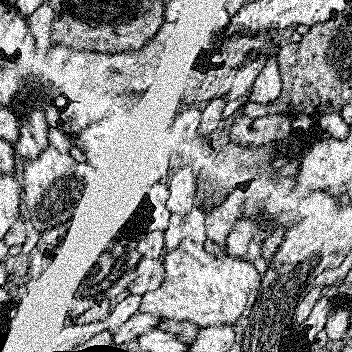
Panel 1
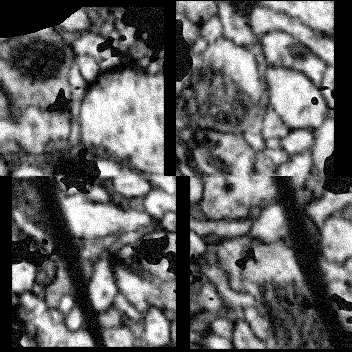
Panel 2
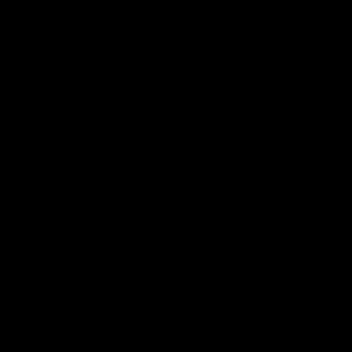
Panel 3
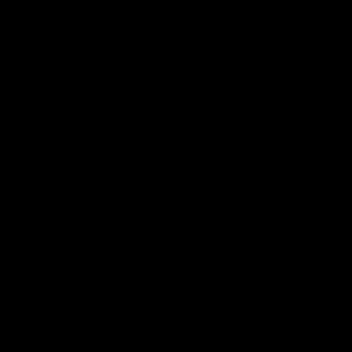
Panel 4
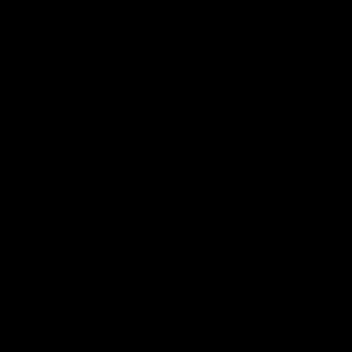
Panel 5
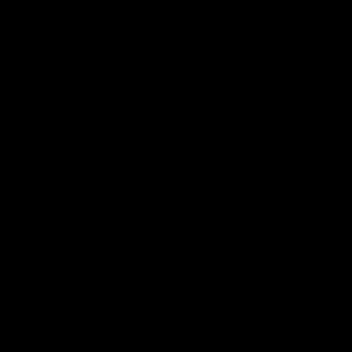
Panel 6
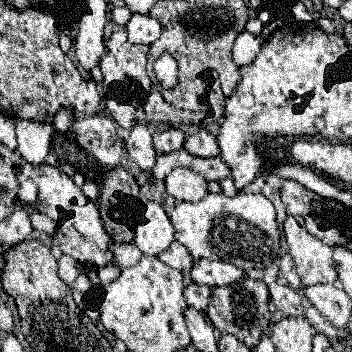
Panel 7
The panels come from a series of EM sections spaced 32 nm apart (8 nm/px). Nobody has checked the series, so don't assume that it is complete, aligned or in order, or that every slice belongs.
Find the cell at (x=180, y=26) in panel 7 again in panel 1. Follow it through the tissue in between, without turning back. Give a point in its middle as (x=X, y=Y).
(x=105, y=15)

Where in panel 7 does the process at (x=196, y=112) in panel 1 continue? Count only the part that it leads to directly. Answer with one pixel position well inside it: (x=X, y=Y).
(x=173, y=139)

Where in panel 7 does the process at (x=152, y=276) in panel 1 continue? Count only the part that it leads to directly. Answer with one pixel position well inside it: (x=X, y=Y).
(x=198, y=296)

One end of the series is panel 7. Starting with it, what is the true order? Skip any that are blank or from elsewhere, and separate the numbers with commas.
7, 2, 1

